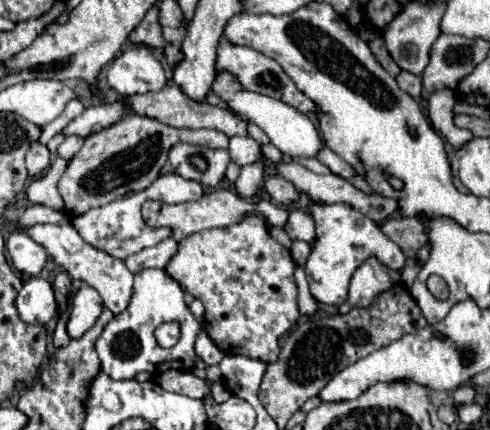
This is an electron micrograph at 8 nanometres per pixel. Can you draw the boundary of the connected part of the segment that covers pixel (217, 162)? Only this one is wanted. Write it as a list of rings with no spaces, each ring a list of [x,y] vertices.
[[[181,142],[171,148],[169,162],[185,180],[195,180],[201,186],[215,188],[225,178],[225,170],[231,158],[227,150],[213,150]]]

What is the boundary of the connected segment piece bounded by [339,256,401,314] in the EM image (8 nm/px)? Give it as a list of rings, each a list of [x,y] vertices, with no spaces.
[[[375,256],[367,258],[351,276],[349,284],[349,298],[339,308],[341,314],[347,314],[351,308],[367,308],[375,296],[381,292],[387,292],[387,288],[393,288],[401,282],[401,272],[395,272],[383,264]]]

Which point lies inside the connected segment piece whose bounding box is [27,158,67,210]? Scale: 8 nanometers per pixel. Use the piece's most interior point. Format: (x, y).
(43, 190)

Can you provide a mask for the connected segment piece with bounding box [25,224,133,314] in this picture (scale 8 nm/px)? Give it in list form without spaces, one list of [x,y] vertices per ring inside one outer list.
[[[37,224],[27,228],[25,234],[29,234],[35,242],[45,246],[45,250],[55,260],[55,264],[63,266],[73,280],[83,280],[85,284],[93,286],[103,298],[105,308],[109,308],[113,314],[119,314],[127,308],[131,300],[131,292],[133,292],[133,274],[127,270],[123,260],[117,260],[89,246],[71,224]]]

